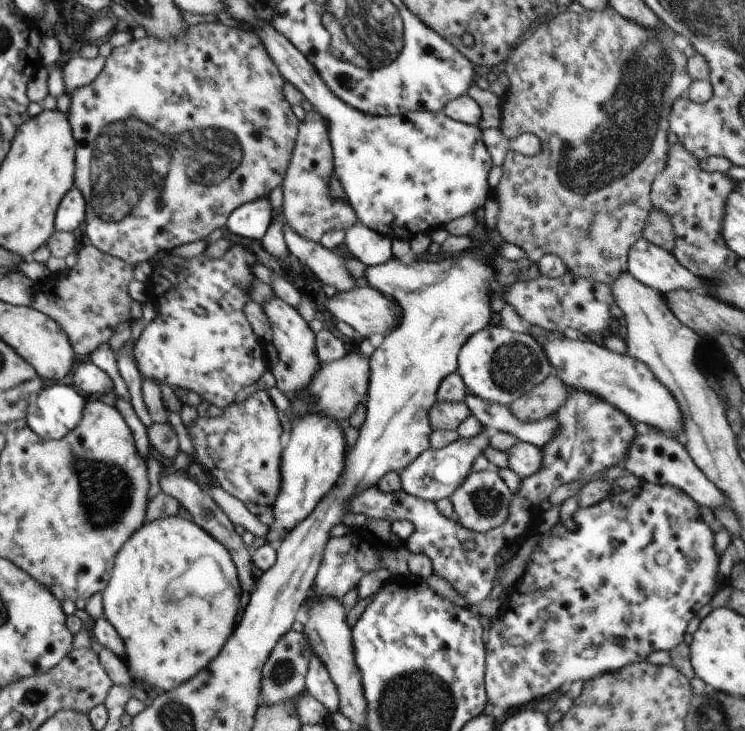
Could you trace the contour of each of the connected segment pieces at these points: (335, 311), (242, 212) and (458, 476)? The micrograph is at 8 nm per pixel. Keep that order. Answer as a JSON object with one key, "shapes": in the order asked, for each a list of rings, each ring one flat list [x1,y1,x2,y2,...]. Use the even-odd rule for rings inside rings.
{"shapes":[[[356,287,348,292,337,292,334,298,326,300,326,310,332,314,332,318,350,324,356,332,359,332,365,339,375,334,384,337,394,330,402,320,401,309,394,299,382,294,372,287]],[[261,198,236,208,227,220,227,228,232,234,236,234,240,238,262,240,272,219,270,198]],[[483,429,478,436,459,437,442,449,425,450,412,464,400,471,401,489,412,496,435,503,448,499,471,473,474,460,490,446,490,433,491,431]]]}

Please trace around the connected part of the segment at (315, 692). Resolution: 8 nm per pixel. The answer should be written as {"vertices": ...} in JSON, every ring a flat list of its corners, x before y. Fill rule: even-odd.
{"vertices":[[314,653,310,658,309,669,305,677,304,693,318,700,332,714,340,710,338,690,328,674,327,668]]}

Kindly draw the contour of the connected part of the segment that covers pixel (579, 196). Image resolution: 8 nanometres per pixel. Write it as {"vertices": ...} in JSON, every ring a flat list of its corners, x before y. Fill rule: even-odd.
{"vertices":[[612,7,606,8,606,10,585,10,581,14,576,14,574,12,567,11,566,9,561,9,554,17,545,23,542,23,539,27,535,28,529,35,527,35,523,41,514,47,514,50,510,53,510,59,505,61,505,72,511,82,511,85,502,99,501,104,501,125,499,126,500,132,506,136,506,138,516,138,523,134,524,132,532,132,532,134,536,134,540,140,541,150,539,153,534,156,526,156,522,155,522,153,516,153,514,151,508,152,506,154,506,160,501,164,502,168,502,178,500,178,500,182,498,186,494,188,492,192,492,196,497,199,498,204,500,204,500,211,498,214,498,222,496,225,496,229,498,234,504,238,504,241,507,243,515,244,519,246,526,252,526,257,531,260,533,263,537,263,538,260,542,258,544,255,555,254,566,264,568,267,568,273,574,275,578,278,589,279,594,283,602,283,602,284,611,284,622,274,622,272,627,272,627,256,630,248,633,247,633,244,643,236,642,232,644,227,646,226,646,220,648,220,648,216,650,214,650,210,652,210,652,206,650,205,650,191,652,183,654,182,655,176,662,172,662,169,665,167,667,160,667,152,669,150,670,144,668,143,668,116,670,114,670,108,672,108,672,104,674,100,678,100,681,96,687,94,688,87,690,83,693,81,690,76,688,76,688,72,686,72,687,66,687,58,683,52,678,50,678,48,672,42,673,36,675,32,669,30,666,26,664,28,644,28,644,26,638,26,638,24,634,24,634,22,630,22,630,20,626,20,623,16,620,16]]}

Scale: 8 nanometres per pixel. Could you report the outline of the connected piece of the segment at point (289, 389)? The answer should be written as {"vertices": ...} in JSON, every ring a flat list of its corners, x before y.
{"vertices":[[279,297,262,303,262,310,272,325,273,334,270,342,275,346,279,356,280,364,270,368,276,380,276,386,286,396,297,395,298,392,302,392,302,388,310,386,310,382,314,380,314,374,321,367,316,354,315,332,296,309]]}

